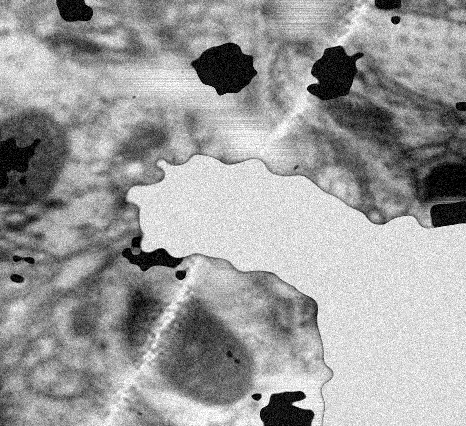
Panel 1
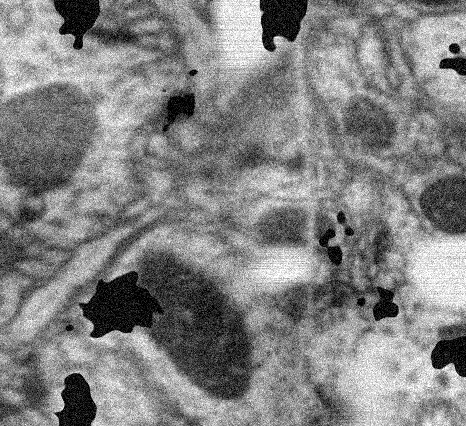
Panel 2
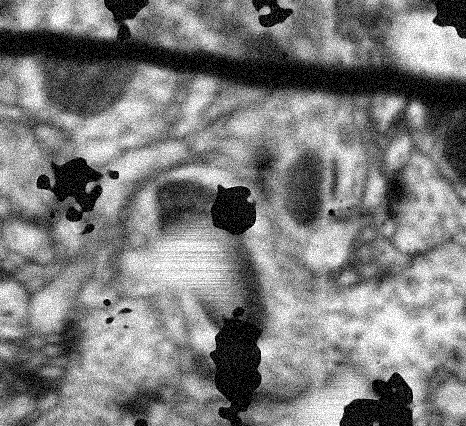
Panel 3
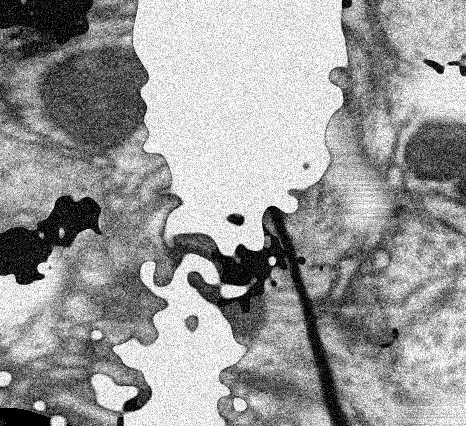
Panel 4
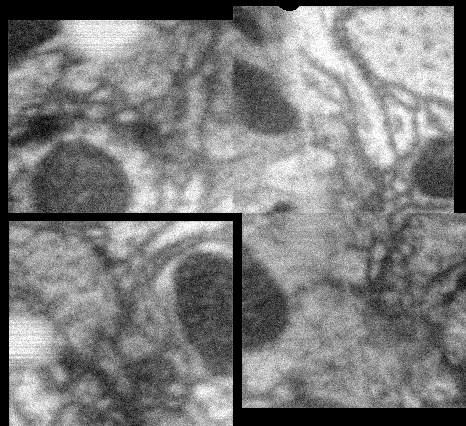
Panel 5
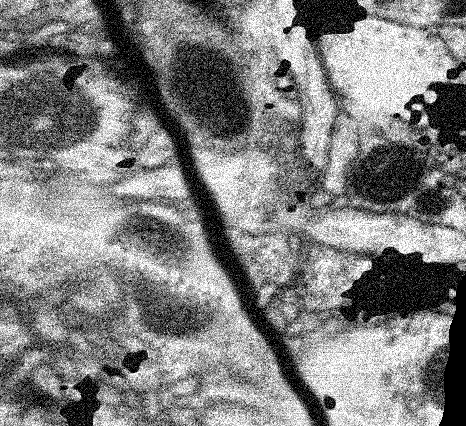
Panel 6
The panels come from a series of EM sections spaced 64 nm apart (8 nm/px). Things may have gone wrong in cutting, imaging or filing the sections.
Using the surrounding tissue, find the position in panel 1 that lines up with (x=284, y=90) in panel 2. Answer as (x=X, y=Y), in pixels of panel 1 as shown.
(x=249, y=101)

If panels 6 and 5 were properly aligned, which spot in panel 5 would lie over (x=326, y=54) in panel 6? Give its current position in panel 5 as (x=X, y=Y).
(x=360, y=53)

